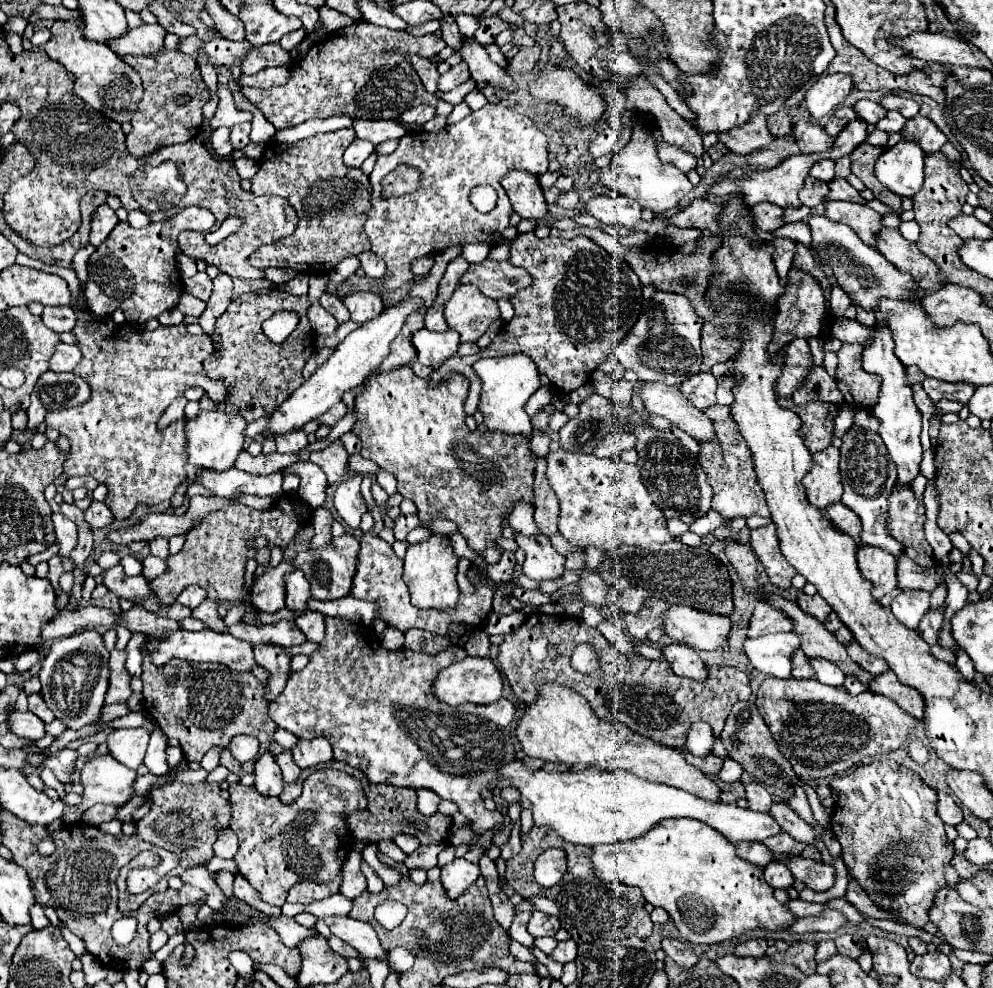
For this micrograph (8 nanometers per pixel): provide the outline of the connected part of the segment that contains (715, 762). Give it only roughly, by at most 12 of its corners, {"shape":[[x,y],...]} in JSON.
{"shape":[[714,754],[706,758],[686,756],[688,764],[708,776],[718,774],[722,760]]}

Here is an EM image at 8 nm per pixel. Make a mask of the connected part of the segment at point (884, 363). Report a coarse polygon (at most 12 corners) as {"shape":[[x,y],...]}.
{"shape":[[888,328],[874,330],[862,368],[882,378],[872,414],[898,470],[920,474],[922,414]]}

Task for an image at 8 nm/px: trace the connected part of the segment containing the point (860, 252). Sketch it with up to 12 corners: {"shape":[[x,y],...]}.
{"shape":[[812,216],[812,248],[844,292],[872,312],[880,298],[916,300],[854,230]]}

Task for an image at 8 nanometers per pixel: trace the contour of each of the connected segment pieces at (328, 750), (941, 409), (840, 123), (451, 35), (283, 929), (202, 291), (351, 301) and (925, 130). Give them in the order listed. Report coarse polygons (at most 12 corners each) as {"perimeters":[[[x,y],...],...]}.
{"perimeters":[[[298,738],[294,762],[310,768],[332,760],[326,738]],[[940,400],[936,406],[942,418],[948,412],[960,412],[962,404],[950,400]],[[830,116],[824,130],[830,136],[838,136],[846,120]],[[442,22],[444,42],[460,52],[464,36],[456,24]],[[292,918],[266,920],[290,948],[306,938],[316,938],[316,928],[306,928]],[[206,272],[184,280],[184,290],[204,302],[212,294]],[[350,294],[344,306],[358,324],[384,310],[374,294]],[[914,116],[906,122],[904,138],[916,140],[926,154],[946,144],[938,126]]]}

